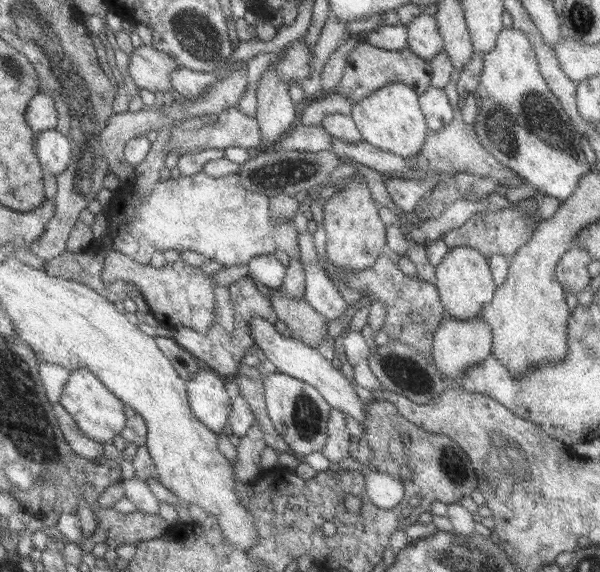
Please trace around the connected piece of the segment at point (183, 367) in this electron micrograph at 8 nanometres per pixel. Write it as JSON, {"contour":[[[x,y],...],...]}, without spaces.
{"contour":[[[159,332],[157,335],[158,345],[166,353],[167,358],[174,363],[175,370],[178,370],[180,377],[186,380],[193,380],[197,372],[204,367],[203,364],[191,353],[187,352],[172,335],[164,335]]]}

